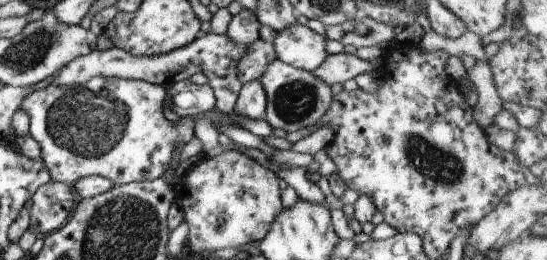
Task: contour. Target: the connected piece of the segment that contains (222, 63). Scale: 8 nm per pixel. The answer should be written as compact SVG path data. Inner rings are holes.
M209 33L201 37L195 38L171 53L163 53L161 55L151 55L151 57L135 57L123 49L115 46L105 49L105 51L95 50L87 55L77 57L73 61L69 61L55 79L53 85L81 85L87 83L89 79L97 76L106 78L141 80L152 84L167 87L178 81L190 78L197 72L205 73L209 84L212 86L215 99L216 109L225 115L230 115L234 111L234 107L242 86L241 79L237 77L237 69L241 67L239 61L241 57L249 51L249 45L237 45L233 43L227 33L214 34Z

